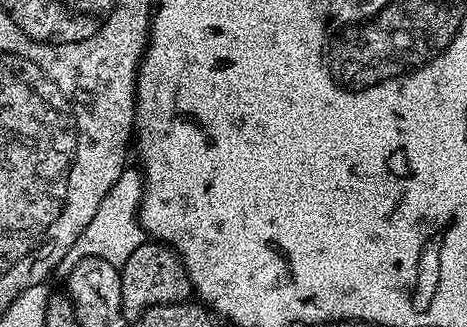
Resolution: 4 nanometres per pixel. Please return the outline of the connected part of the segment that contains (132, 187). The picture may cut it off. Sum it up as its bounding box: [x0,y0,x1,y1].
[66,167,145,267]

